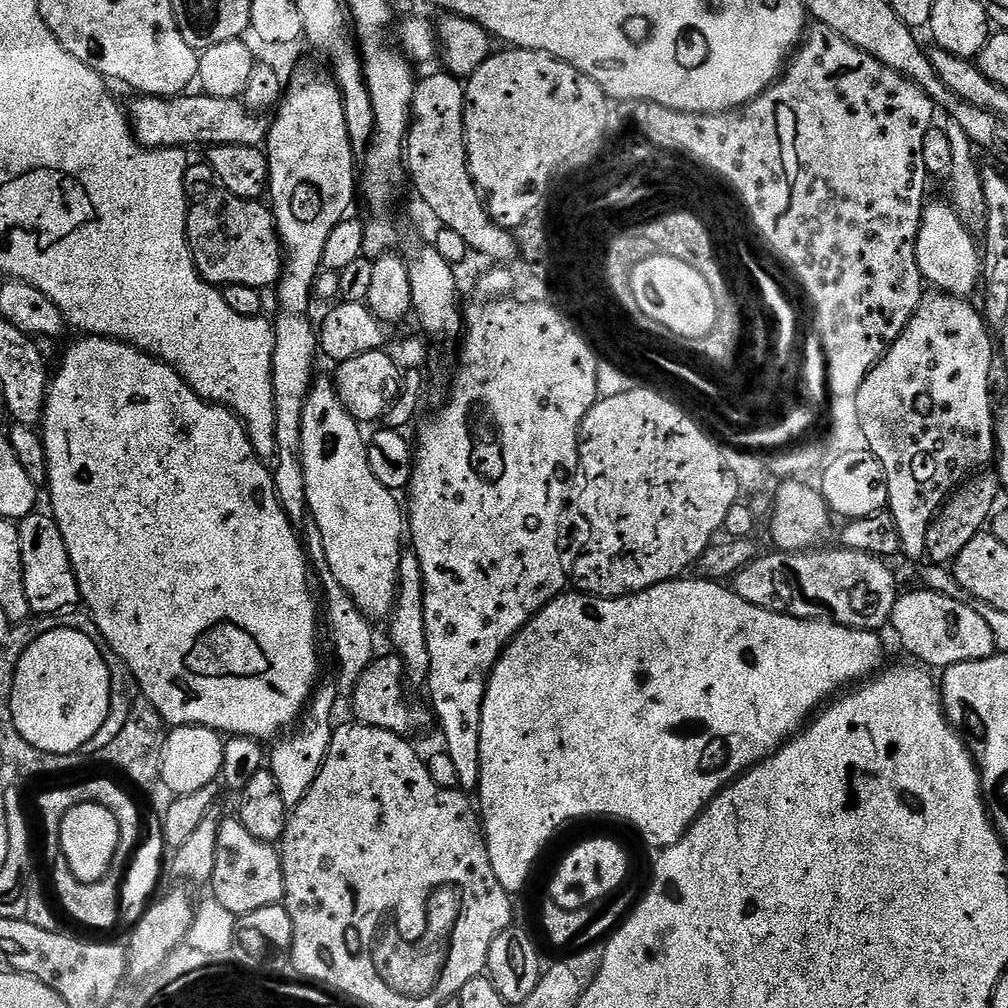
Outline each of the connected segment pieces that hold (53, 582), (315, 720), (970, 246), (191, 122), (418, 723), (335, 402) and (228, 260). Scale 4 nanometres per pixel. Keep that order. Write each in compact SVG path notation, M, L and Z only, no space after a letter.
M37 510L19 521L22 542L22 566L26 578L26 598L30 598L33 613L41 616L64 614L67 608L81 603L80 587L70 566L70 554L58 530L55 518L47 511Z
M321 683L312 693L312 699L309 700L308 707L295 731L277 739L274 744L276 749L273 752L271 749L270 770L274 774L274 782L278 782L282 802L286 802L290 810L296 808L298 802L302 802L302 798L306 798L310 786L314 786L314 778L318 778L322 770L334 731L332 715L336 712L336 699L341 699L341 696L342 693L335 683Z
M929 203L924 210L924 221L920 223L918 230L918 242L916 243L916 257L920 273L933 289L941 293L971 297L971 292L981 287L982 284L982 248L970 231L967 224L960 219L951 203Z
M185 94L165 98L144 96L136 98L130 107L132 135L145 148L184 148L188 144L203 146L230 146L241 144L255 148L268 138L269 121L263 115L251 112L239 99L214 98L203 94Z
M389 654L389 656L377 655L369 665L365 673L358 679L357 686L350 695L352 701L352 712L359 723L371 728L381 728L390 730L401 738L413 738L419 732L424 732L428 727L433 727L434 716L427 707L420 704L412 705L408 701L408 696L404 693L406 689L406 677L404 674L404 663L399 656Z
M317 379L312 385L312 392L308 395L306 402L306 410L302 418L302 442L300 443L300 453L304 459L306 498L308 499L310 520L314 528L321 532L322 544L320 548L324 553L325 562L328 563L327 571L337 579L338 585L348 592L350 598L364 616L372 622L377 622L377 620L387 621L392 615L392 607L396 605L396 585L398 584L398 570L400 569L400 557L402 555L400 539L405 539L406 536L406 512L401 501L400 504L396 501L398 499L397 493L390 491L386 486L382 486L382 482L378 482L378 478L374 478L374 470L370 470L370 462L368 461L366 436L360 433L360 428L361 425L348 413L346 406L342 406L340 393L337 392L335 383L331 379Z
M216 190L213 196L200 200L188 209L188 245L200 271L200 277L213 286L250 286L267 290L279 281L286 268L286 253L276 228L276 217L267 203L260 200L243 200L234 194Z

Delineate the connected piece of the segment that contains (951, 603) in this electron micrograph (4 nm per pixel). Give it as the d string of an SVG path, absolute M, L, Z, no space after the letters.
M919 591L908 592L905 596L903 593L897 599L890 621L890 628L896 631L901 646L912 655L909 657L929 669L943 670L958 662L997 655L994 634L990 626L986 626L986 618L975 612L971 603L963 604L937 592Z

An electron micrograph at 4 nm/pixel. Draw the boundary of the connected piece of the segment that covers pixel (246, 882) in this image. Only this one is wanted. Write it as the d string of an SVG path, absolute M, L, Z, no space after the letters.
M221 819L210 889L211 895L237 918L262 910L262 906L281 903L284 879L279 851L273 845L254 838L254 834L242 826L240 819Z

